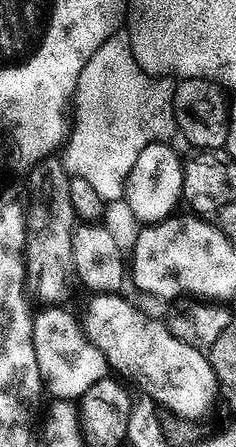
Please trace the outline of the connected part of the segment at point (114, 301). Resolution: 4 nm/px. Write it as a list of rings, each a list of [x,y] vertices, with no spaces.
[[[94,294],[89,297],[91,300],[86,304],[86,313],[83,315],[81,314],[80,316],[80,325],[87,339],[90,340],[92,346],[96,346],[96,350],[100,350],[100,354],[106,360],[111,373],[117,374],[123,381],[126,382],[135,380],[135,382],[138,383],[139,390],[142,391],[144,395],[151,396],[151,401],[157,402],[156,400],[159,400],[159,402],[162,403],[168,411],[175,412],[176,415],[183,416],[183,418],[186,420],[194,420],[197,418],[197,416],[204,415],[205,412],[213,406],[214,399],[217,398],[218,392],[220,393],[218,376],[212,370],[209,355],[207,355],[207,353],[201,348],[197,348],[196,346],[188,346],[188,342],[180,342],[180,338],[176,338],[176,334],[172,334],[169,327],[167,327],[163,321],[161,324],[160,321],[153,320],[153,318],[150,317],[148,313],[141,312],[141,310],[138,309],[136,305],[129,304],[129,302],[126,301],[124,297],[125,295],[122,294]]]

